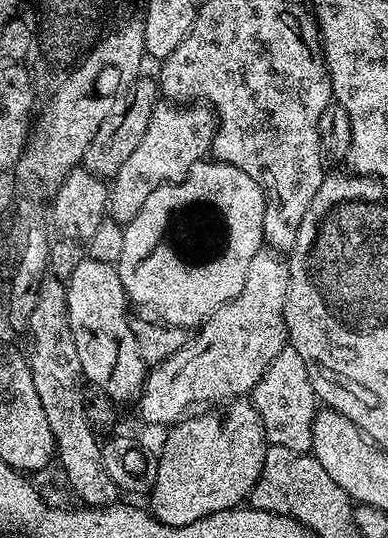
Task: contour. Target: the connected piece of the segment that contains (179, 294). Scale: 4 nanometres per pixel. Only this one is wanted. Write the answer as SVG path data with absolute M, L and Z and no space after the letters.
M218 161L194 163L188 175L184 179L180 179L178 183L163 183L157 189L153 189L153 193L149 193L145 205L141 205L141 213L137 213L137 217L133 217L133 221L126 223L123 228L125 242L117 266L121 277L121 285L125 289L128 300L134 306L136 303L139 307L148 307L152 311L150 314L168 327L198 328L214 315L218 307L224 307L229 300L237 297L237 293L241 293L241 289L245 285L245 273L249 273L249 261L253 261L255 254L264 246L264 221L265 197L257 185L257 181L253 181L253 177L249 177L249 173L241 173L241 169Z

